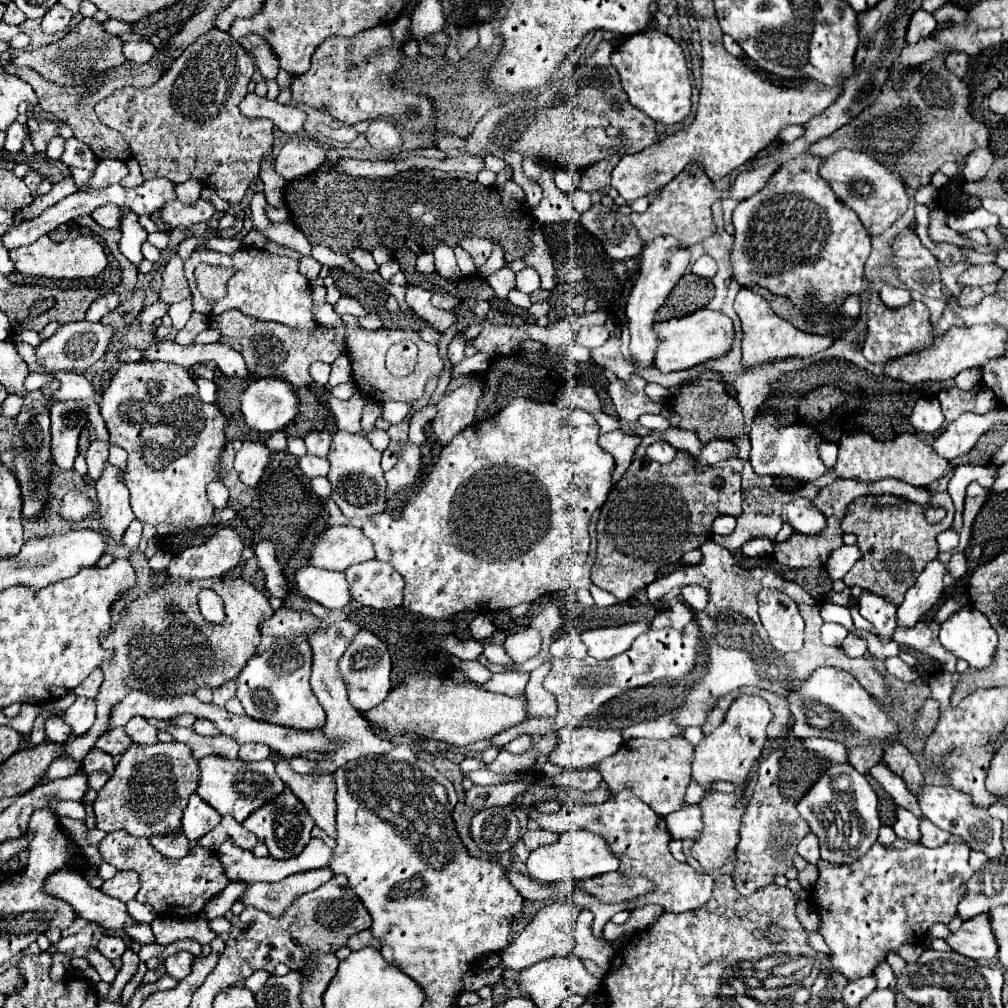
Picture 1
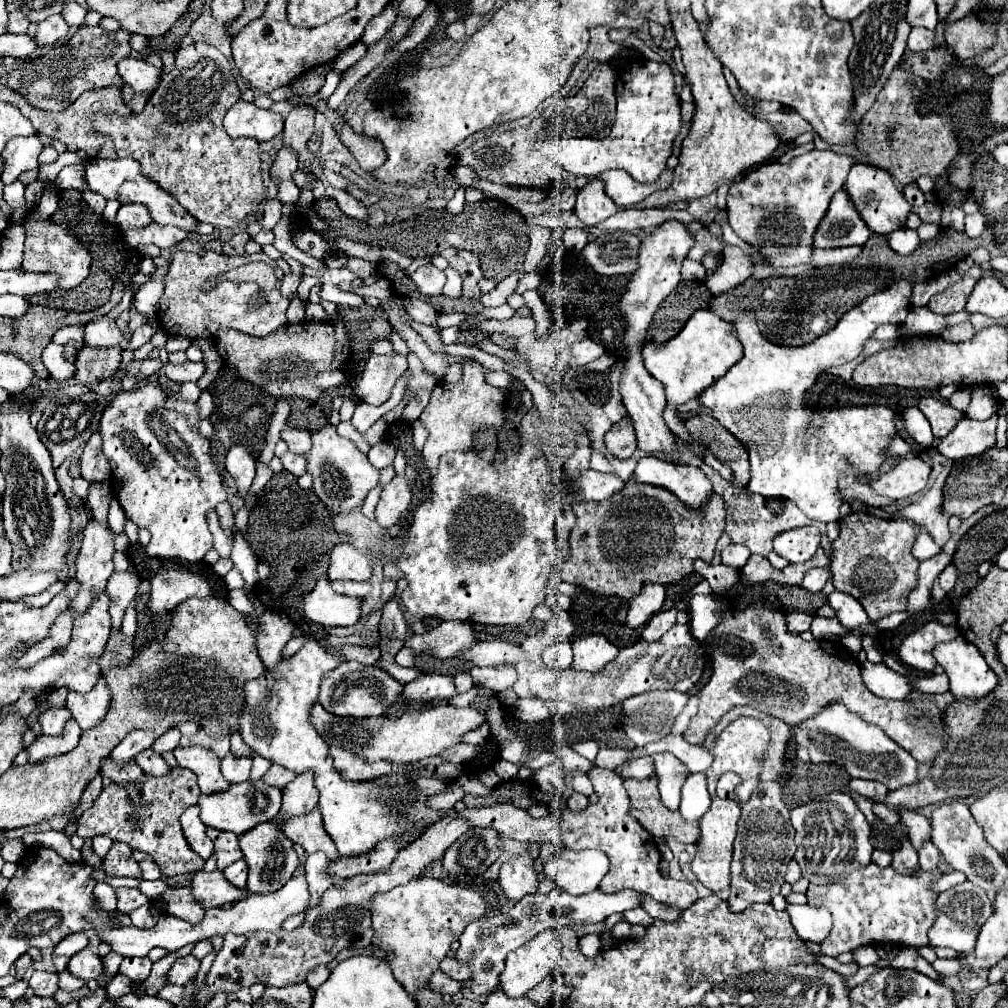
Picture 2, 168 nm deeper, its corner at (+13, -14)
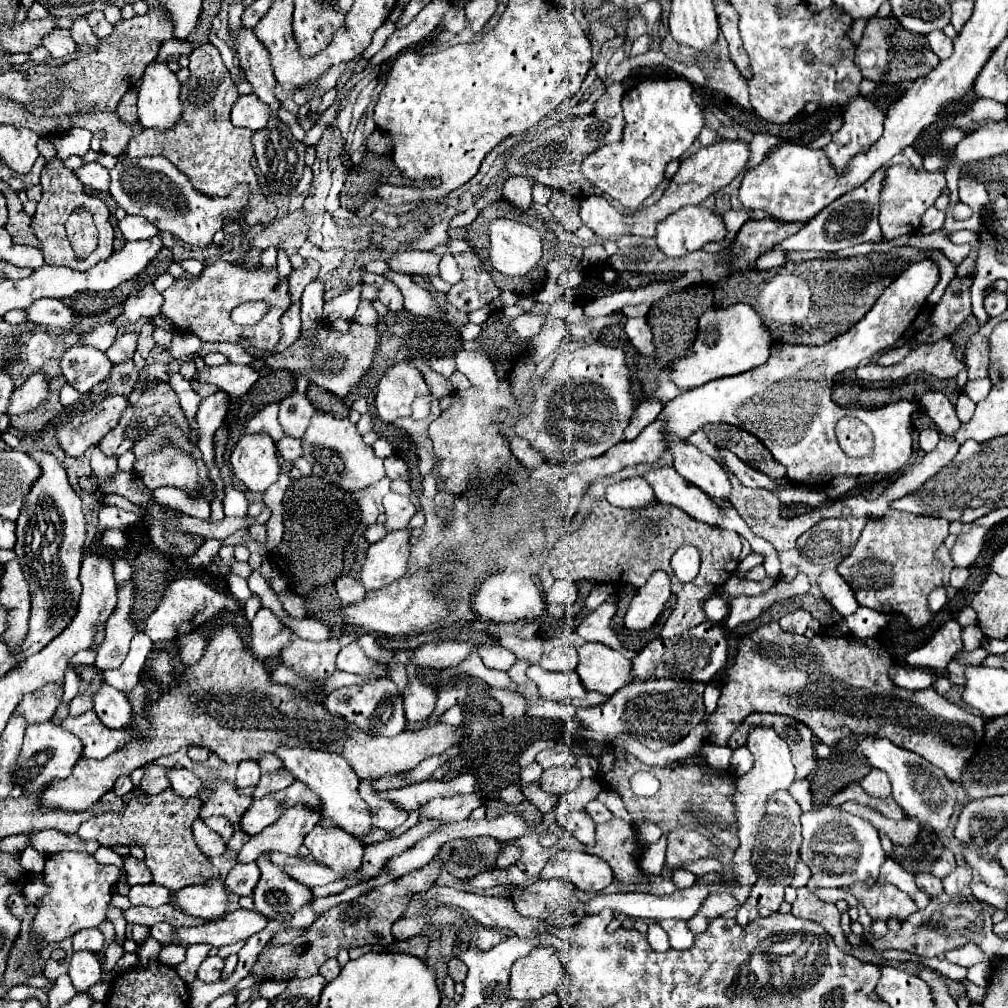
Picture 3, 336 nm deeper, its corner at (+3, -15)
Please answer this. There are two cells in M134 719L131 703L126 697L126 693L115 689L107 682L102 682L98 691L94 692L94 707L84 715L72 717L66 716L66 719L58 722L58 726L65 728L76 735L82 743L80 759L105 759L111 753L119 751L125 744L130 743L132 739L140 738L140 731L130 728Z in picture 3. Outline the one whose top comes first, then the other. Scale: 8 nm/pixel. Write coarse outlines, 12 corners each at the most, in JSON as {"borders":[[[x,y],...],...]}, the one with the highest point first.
{"borders":[[[102,682],[93,710],[106,727],[130,727],[126,693]],[[94,710],[57,723],[82,743],[80,759],[105,759],[135,728],[106,727]]]}

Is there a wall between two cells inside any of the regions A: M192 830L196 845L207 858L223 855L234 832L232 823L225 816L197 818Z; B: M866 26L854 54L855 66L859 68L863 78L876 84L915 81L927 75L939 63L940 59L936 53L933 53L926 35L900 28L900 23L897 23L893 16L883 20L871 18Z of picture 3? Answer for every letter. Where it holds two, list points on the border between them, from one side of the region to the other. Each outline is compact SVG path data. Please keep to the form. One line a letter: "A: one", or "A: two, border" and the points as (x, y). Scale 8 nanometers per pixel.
A: two, border (203, 819), (208, 826), (227, 842)
B: two, border (899, 28), (887, 38), (889, 68), (881, 78), (882, 81)

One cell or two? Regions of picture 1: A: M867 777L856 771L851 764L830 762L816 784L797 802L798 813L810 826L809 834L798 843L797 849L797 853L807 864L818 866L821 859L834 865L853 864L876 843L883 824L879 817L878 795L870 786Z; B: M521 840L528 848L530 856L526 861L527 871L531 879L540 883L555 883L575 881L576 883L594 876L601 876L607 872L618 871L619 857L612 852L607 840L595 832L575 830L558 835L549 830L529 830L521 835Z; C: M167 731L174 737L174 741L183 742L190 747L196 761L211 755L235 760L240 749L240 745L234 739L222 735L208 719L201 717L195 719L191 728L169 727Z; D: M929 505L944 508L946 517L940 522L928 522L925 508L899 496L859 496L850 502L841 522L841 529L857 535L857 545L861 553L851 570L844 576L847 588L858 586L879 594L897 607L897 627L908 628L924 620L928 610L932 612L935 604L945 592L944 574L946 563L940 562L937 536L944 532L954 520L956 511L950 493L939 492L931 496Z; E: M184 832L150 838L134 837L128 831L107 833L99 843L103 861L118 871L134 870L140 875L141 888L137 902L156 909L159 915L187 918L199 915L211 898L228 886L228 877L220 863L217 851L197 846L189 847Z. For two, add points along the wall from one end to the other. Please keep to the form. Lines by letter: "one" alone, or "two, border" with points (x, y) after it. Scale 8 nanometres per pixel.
A: two, border (810, 830), (818, 841), (821, 858)
B: two, border (559, 835), (555, 842), (542, 845), (531, 853)
C: two, border (191, 728), (200, 734), (219, 734)
D: two, border (936, 558), (934, 557), (919, 573), (915, 581), (905, 591), (904, 597), (897, 607)
E: two, border (148, 838), (149, 843), (161, 855), (173, 859), (182, 857), (192, 848)

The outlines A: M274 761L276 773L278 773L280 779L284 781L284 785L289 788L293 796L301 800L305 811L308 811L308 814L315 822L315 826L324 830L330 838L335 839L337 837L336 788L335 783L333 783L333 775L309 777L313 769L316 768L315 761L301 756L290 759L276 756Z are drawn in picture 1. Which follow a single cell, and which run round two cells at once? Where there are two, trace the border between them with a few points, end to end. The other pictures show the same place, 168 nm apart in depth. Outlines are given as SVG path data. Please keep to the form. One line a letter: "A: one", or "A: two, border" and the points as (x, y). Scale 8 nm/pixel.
A: two, border (287, 759), (288, 765), (294, 771), (308, 775)

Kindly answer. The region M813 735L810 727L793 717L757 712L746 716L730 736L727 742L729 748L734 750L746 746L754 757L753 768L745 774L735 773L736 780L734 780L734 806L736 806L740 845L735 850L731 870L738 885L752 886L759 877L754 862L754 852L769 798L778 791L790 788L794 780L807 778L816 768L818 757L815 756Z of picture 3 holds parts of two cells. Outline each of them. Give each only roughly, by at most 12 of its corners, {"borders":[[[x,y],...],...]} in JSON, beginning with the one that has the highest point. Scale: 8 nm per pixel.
{"borders":[[[786,715],[746,716],[727,742],[746,746],[749,732],[771,727],[787,742],[796,780],[816,768],[814,733]],[[755,727],[746,747],[754,765],[735,773],[740,845],[731,867],[754,885],[766,804],[796,780],[787,742]]]}

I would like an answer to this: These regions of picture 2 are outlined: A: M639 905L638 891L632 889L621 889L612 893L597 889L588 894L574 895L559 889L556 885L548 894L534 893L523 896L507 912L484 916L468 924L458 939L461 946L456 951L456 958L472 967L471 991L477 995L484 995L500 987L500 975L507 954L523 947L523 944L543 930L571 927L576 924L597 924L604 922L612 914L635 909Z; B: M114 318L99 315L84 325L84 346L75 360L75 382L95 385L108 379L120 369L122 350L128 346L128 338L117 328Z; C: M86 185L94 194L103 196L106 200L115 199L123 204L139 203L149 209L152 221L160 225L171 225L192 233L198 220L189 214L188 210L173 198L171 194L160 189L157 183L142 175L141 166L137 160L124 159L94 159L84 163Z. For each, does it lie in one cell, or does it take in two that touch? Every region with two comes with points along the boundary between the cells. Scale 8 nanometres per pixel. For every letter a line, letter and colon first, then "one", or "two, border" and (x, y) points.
A: one
B: two, border (84, 345), (91, 345), (95, 348), (118, 345), (122, 349)
C: one

